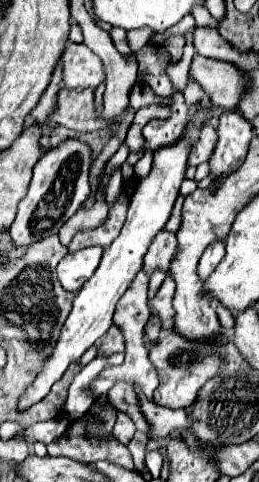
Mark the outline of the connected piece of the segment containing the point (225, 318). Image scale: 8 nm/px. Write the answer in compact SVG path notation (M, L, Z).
M218 300L214 302L214 310L218 314L218 320L220 320L222 328L228 330L228 332L232 332L232 328L234 328L234 316L232 316L232 312L228 312L222 304L218 304Z

